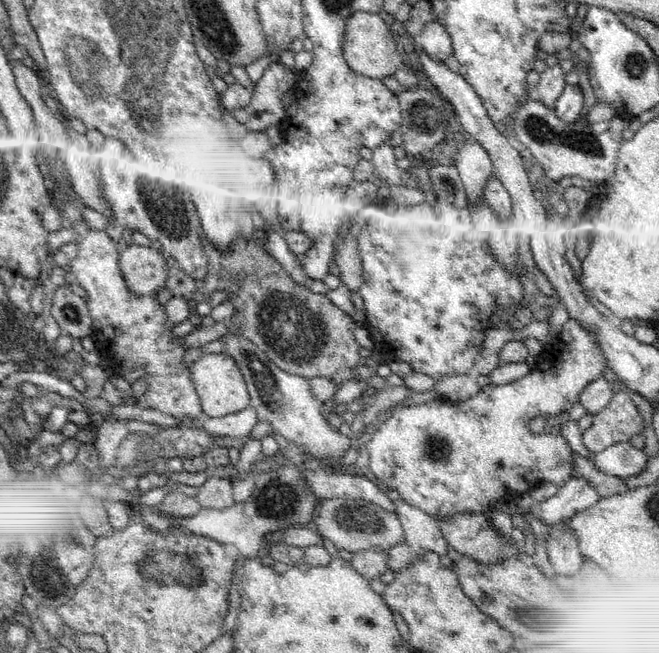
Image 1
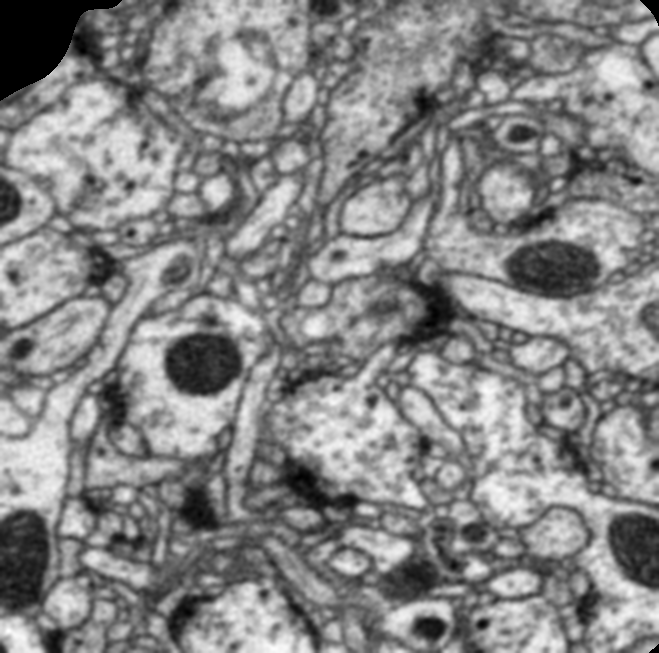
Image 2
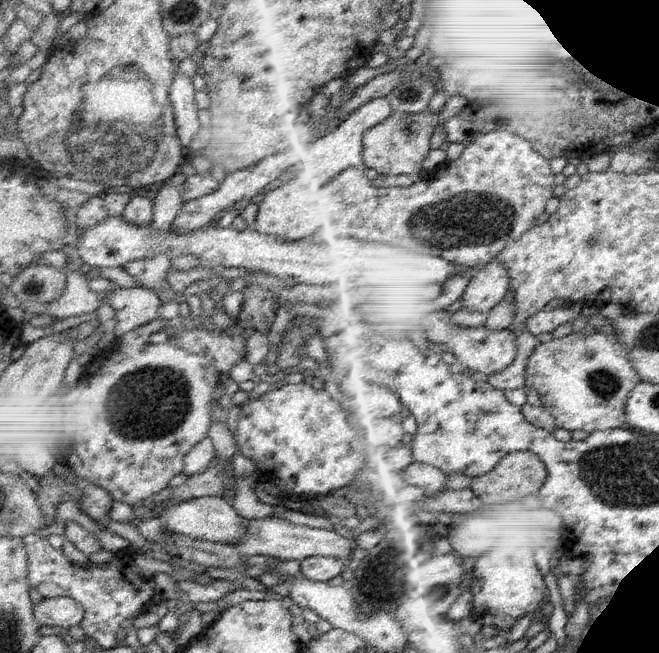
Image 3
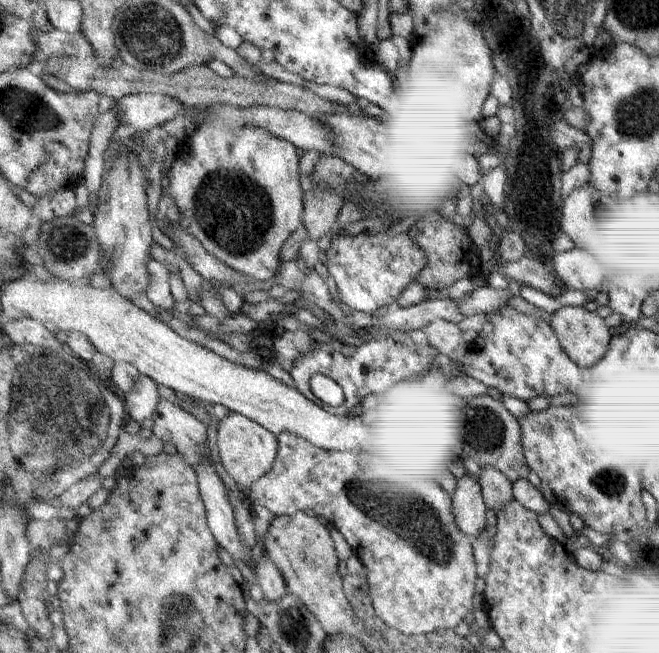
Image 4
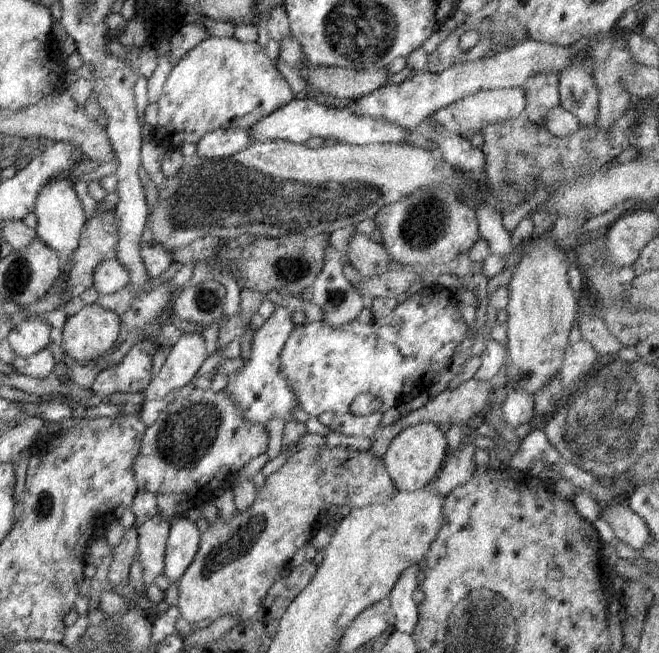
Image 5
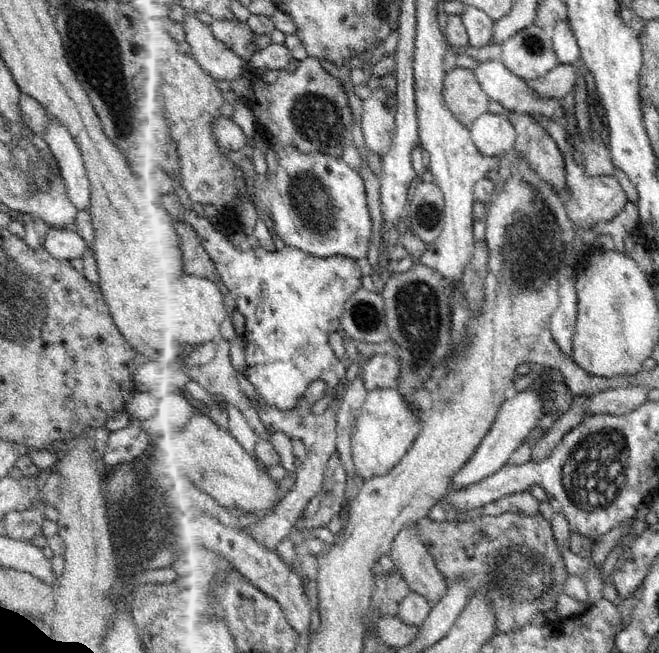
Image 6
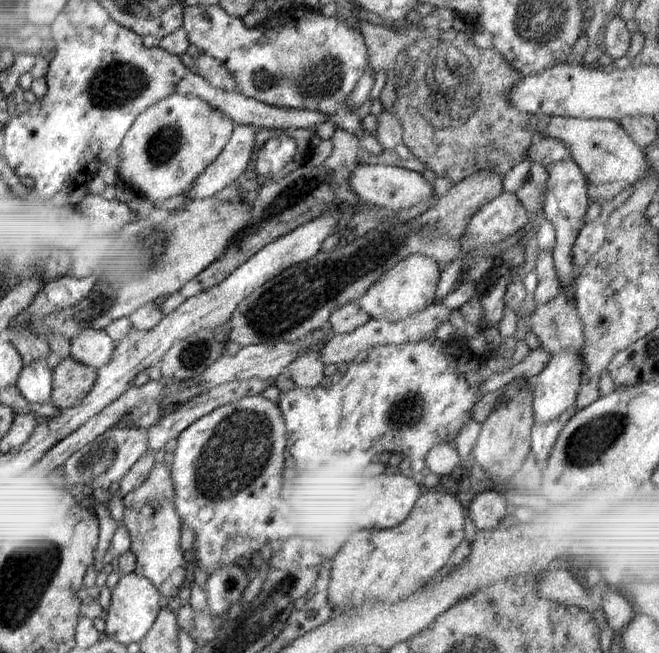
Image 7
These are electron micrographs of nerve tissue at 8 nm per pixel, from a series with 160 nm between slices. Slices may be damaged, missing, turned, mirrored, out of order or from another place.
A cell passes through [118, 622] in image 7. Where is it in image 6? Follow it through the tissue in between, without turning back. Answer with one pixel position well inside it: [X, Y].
[236, 37]

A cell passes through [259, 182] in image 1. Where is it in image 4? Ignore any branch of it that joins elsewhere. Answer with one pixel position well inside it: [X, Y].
[468, 506]

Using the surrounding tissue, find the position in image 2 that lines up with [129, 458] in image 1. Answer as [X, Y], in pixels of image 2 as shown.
[360, 103]

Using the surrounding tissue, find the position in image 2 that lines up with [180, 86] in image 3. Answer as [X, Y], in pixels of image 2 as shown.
[303, 58]

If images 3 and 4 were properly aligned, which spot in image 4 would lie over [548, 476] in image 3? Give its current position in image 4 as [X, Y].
[621, 360]

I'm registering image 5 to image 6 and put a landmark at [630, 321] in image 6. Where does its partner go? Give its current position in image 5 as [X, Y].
[208, 74]

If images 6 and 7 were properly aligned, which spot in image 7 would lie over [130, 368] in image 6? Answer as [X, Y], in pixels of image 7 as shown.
[461, 533]

